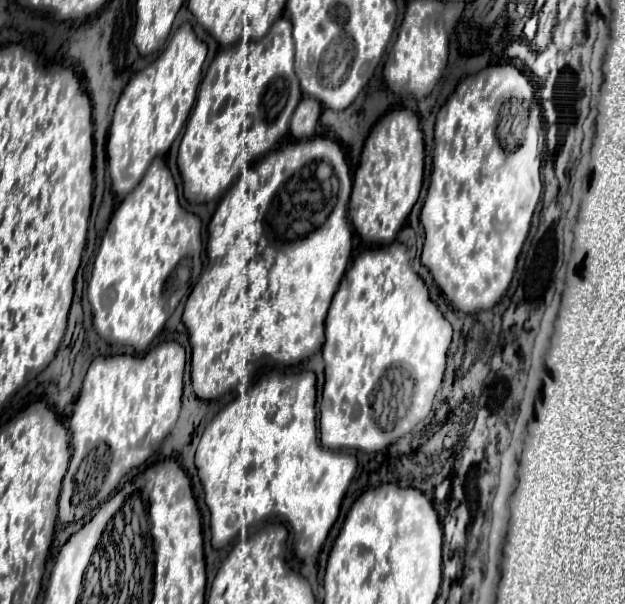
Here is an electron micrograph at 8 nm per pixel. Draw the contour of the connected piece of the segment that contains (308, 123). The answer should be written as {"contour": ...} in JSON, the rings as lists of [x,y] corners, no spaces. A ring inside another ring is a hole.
{"contour":[[[304,96],[304,98],[300,100],[300,104],[296,106],[294,116],[292,116],[290,134],[292,134],[296,140],[312,138],[312,136],[314,136],[314,130],[316,130],[316,122],[318,122],[320,112],[322,112],[322,104],[320,104],[316,98]]]}

